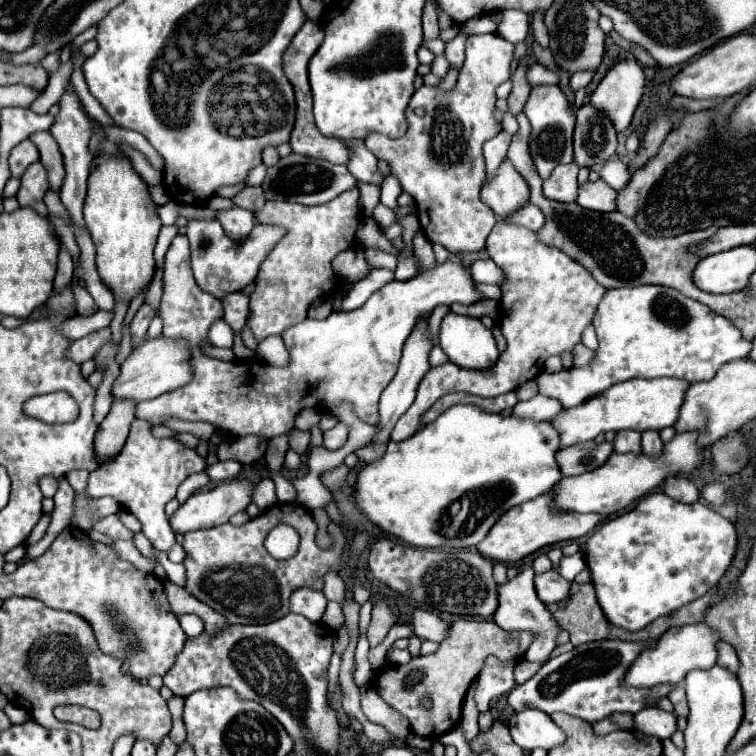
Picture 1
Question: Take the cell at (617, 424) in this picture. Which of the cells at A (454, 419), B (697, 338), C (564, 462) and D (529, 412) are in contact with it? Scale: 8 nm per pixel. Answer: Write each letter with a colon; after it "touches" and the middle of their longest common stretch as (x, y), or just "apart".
A: touches (556, 432)
B: touches (627, 380)
C: touches (576, 444)
D: touches (556, 415)

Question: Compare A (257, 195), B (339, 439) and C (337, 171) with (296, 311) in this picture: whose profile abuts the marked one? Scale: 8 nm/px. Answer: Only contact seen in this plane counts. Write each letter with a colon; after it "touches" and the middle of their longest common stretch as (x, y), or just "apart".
A: touches (261, 208)
B: apart
C: touches (313, 204)

